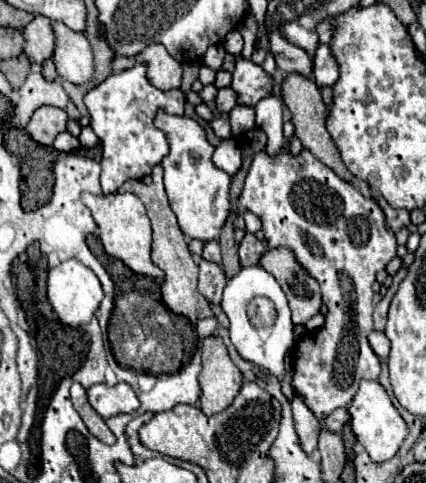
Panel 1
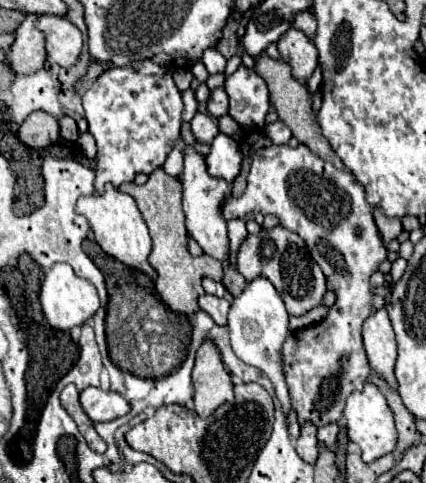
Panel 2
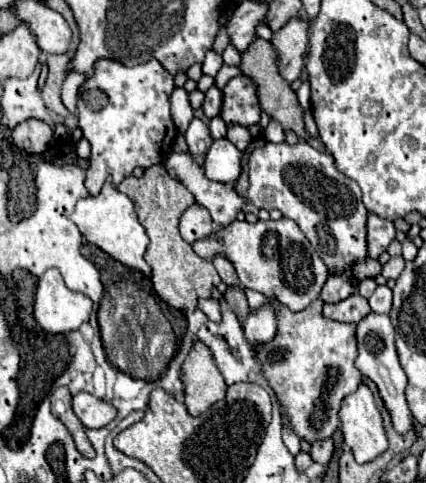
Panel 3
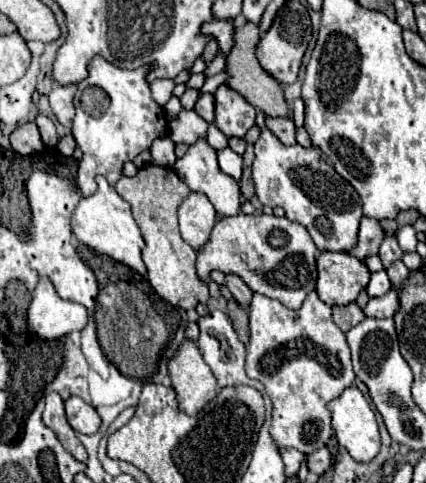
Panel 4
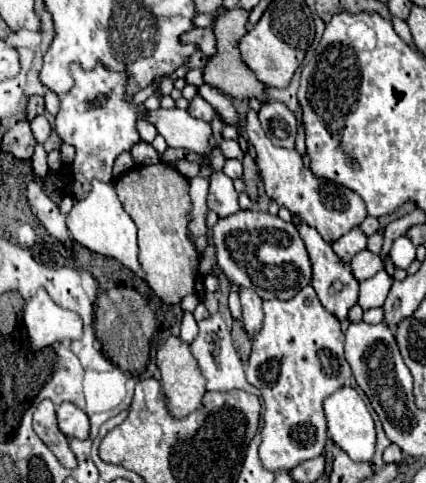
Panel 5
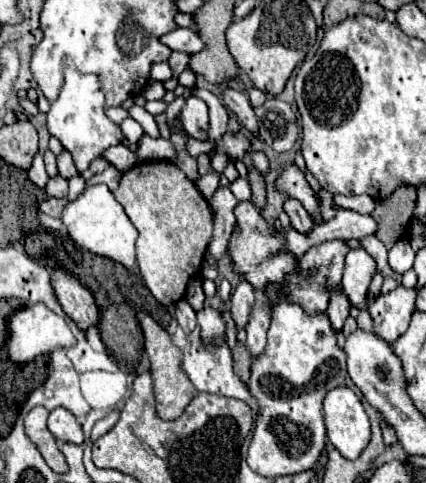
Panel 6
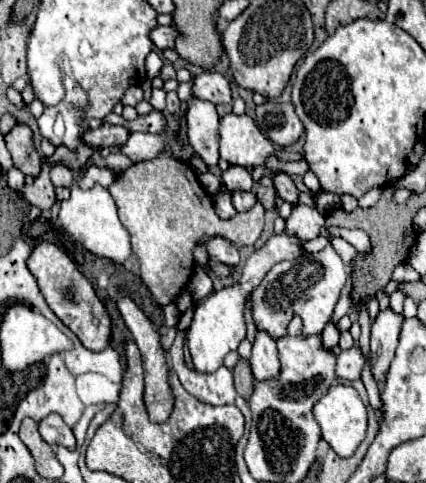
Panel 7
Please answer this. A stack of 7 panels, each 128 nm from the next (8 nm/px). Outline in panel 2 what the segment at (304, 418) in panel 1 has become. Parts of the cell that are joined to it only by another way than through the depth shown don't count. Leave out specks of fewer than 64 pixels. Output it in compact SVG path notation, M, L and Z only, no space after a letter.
M304 424L300 428L300 438L296 440L296 452L304 462L308 462L308 464L316 462L318 440L316 440L316 426L314 424Z

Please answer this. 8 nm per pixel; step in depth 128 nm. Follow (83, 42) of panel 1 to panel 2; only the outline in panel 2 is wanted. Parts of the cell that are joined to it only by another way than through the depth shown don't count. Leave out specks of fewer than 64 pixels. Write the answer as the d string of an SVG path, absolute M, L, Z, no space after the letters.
M40 14L36 26L46 36L46 52L50 62L68 68L78 60L82 48L82 34L72 22L68 22L64 16Z

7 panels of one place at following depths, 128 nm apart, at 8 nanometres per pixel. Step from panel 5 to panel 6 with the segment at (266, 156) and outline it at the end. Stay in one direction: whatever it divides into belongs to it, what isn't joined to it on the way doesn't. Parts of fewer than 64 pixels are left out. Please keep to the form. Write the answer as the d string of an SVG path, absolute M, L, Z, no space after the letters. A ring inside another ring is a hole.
M222 88L222 98L224 98L224 106L232 112L236 112L238 120L252 132L258 132L258 120L254 116L254 110L250 106L250 100L246 94L232 90L232 88ZM286 166L280 180L278 180L278 190L282 190L286 196L290 198L296 198L304 204L304 208L308 210L310 216L316 216L318 222L322 222L322 216L320 216L320 210L318 210L318 202L314 198L314 192L312 188L308 186L304 174L296 168L296 166ZM334 196L334 202L338 208L356 210L360 214L370 214L376 206L376 200L372 196Z

